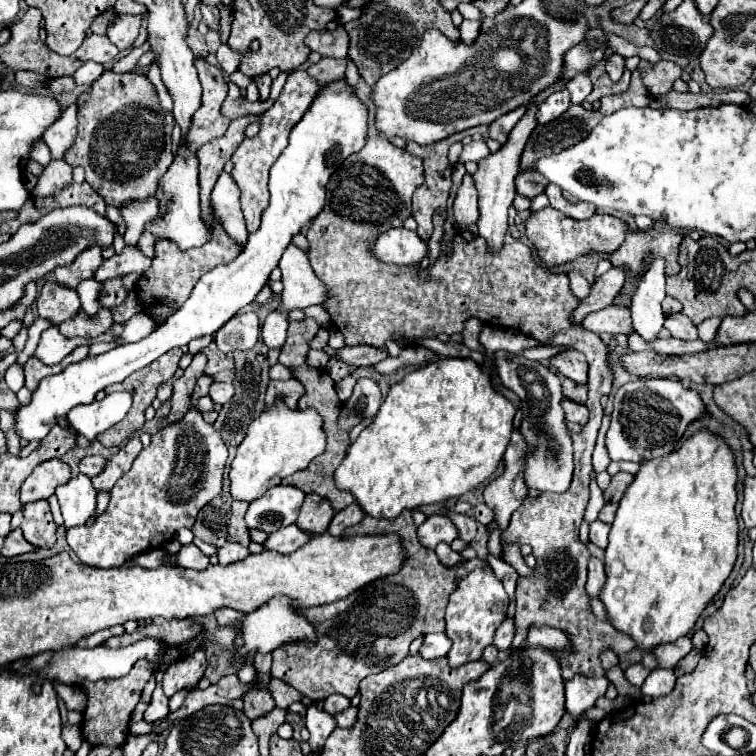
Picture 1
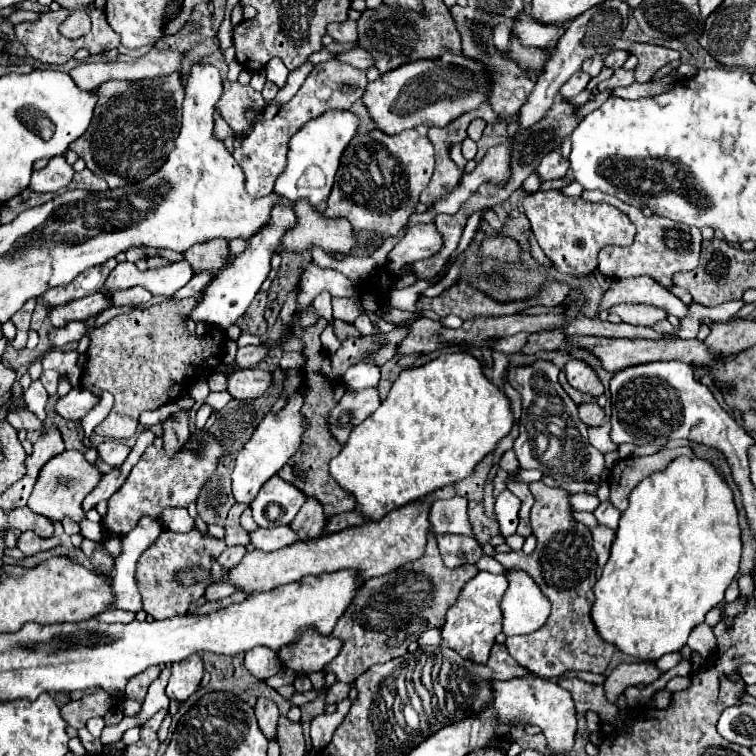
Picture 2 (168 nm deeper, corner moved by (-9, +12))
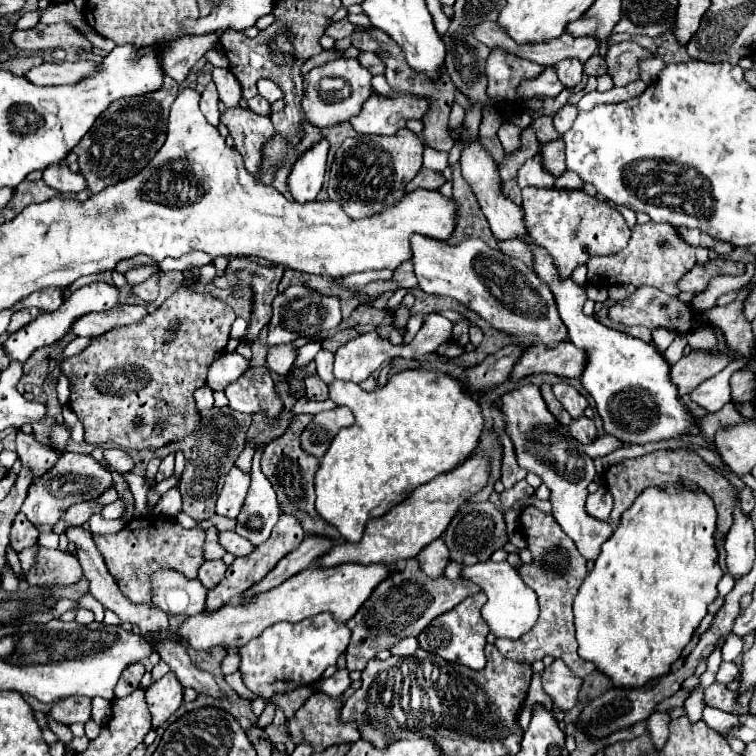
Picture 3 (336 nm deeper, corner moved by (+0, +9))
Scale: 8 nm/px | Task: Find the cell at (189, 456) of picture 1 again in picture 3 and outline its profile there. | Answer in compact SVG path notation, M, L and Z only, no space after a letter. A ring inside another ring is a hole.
M117 499L115 503L105 505L105 509L103 509L103 517L105 517L105 519L121 519L121 517L125 515L125 511L127 511L125 501L123 501L123 499Z

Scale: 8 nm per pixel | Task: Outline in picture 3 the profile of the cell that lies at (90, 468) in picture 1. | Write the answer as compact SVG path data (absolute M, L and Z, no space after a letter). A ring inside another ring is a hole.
M115 447L115 449L105 449L105 451L103 451L103 457L105 457L105 461L107 461L113 469L117 469L117 471L121 471L121 473L131 471L131 467L133 467L133 459L131 459L123 449L119 449L119 447Z

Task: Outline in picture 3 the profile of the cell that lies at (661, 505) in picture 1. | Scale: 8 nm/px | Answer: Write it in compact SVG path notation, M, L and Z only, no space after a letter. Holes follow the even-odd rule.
M683 483L645 489L621 515L615 533L603 543L595 567L585 577L573 603L579 655L609 675L615 687L647 685L655 677L669 673L671 663L681 657L693 631L707 615L709 603L715 601L717 583L723 577L715 533L717 513L713 499Z

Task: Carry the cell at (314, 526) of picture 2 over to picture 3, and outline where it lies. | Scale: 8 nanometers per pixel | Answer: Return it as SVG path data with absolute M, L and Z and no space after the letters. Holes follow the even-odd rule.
M283 513L283 515L279 517L277 525L273 527L271 537L269 537L265 543L257 545L257 549L255 549L251 555L247 555L247 557L237 557L237 559L227 567L227 573L225 573L223 581L207 593L205 611L217 611L219 607L223 607L223 605L227 605L227 603L235 603L235 601L247 591L247 587L253 587L253 583L259 583L259 581L277 565L277 561L283 559L287 553L295 551L295 549L301 545L303 539L305 539L305 531L301 531L301 523L297 523L297 519L295 519L293 515Z

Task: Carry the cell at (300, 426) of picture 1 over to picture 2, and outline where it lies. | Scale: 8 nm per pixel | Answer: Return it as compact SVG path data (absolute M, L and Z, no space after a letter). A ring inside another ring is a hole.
M302 386L288 398L288 404L278 414L268 412L264 416L264 420L254 430L252 438L236 456L236 464L232 470L232 494L236 502L250 504L258 494L258 490L262 488L262 484L270 480L286 464L286 460L290 460L290 456L294 456L300 444L302 432L306 430L306 420L302 418L300 408L302 408Z

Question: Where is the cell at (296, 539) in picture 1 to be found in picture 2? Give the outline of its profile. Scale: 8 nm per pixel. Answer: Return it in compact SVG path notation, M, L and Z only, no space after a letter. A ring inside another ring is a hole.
M274 526L274 528L258 528L254 532L250 532L250 544L254 544L256 550L262 552L274 552L278 548L284 548L286 544L294 544L298 538L296 534L290 530L290 526Z

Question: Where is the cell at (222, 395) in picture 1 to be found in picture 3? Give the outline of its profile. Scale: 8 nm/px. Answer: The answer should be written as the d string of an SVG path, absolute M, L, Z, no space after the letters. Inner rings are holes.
M251 367L239 379L227 385L225 395L231 409L241 413L267 411L267 415L273 419L283 407L273 387L275 385L267 367Z

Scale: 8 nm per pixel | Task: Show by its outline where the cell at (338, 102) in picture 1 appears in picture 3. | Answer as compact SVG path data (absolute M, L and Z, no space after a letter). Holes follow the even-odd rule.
M323 137L317 145L309 147L309 151L303 151L299 159L293 163L291 173L287 177L287 187L295 201L307 203L317 197L325 179L327 153L329 141Z

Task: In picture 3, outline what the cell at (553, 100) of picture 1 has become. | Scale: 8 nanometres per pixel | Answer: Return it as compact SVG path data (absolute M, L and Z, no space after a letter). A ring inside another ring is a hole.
M563 59L561 63L555 65L555 71L557 71L559 81L561 81L563 87L567 87L567 89L571 89L571 87L575 87L575 85L581 83L583 65L577 63L577 59Z

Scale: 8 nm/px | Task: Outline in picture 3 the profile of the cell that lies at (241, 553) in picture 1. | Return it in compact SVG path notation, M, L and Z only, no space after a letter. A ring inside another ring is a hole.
M215 559L215 561L205 561L199 569L199 581L207 587L207 589L213 589L223 577L225 577L225 571L227 571L227 565L221 561L221 559Z

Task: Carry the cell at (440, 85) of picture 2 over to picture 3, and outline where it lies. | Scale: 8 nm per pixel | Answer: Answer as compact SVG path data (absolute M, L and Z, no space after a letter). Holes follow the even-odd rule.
M371 93L371 97L363 103L359 115L351 119L351 125L357 133L371 135L395 135L395 131L403 129L409 119L421 119L429 103L425 99L413 99L413 95L397 95L383 97L379 93Z

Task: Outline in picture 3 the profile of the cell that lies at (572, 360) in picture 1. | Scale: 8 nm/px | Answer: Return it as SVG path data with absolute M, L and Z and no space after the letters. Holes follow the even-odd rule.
M557 383L557 385L553 385L553 393L555 393L555 397L561 401L561 405L571 413L573 419L581 417L583 411L585 411L585 407L589 405L587 399L585 399L575 387L571 387L571 385L567 385L567 383Z

